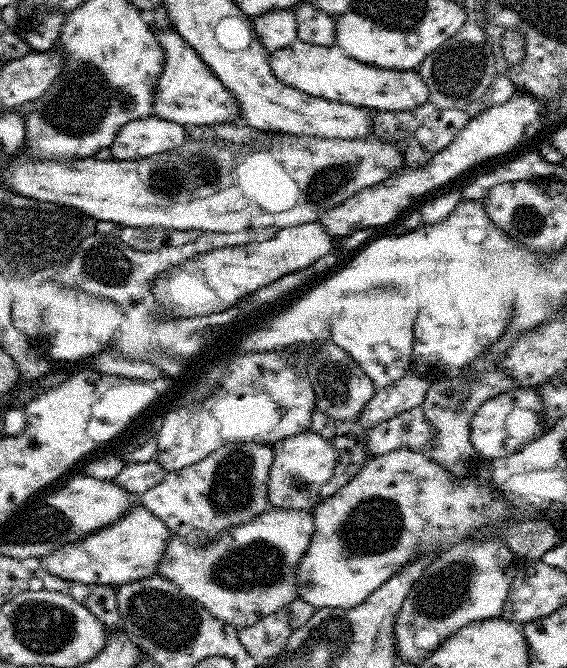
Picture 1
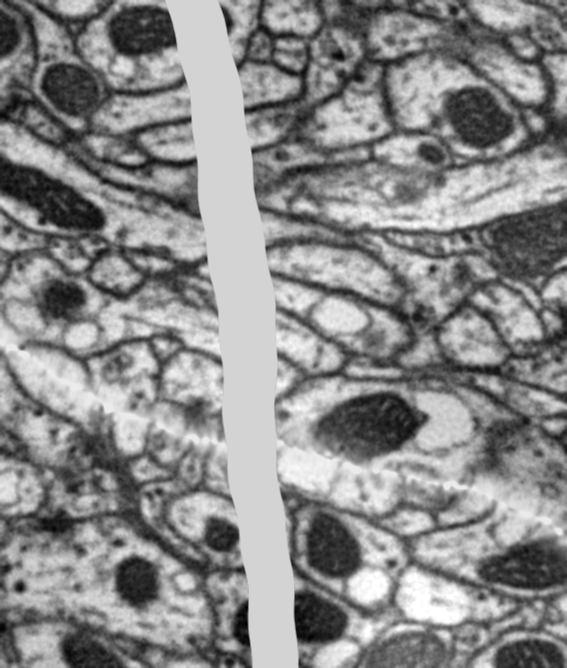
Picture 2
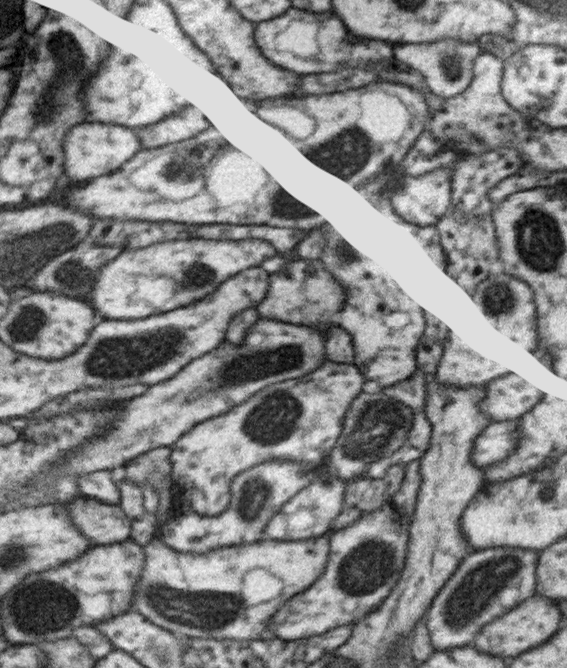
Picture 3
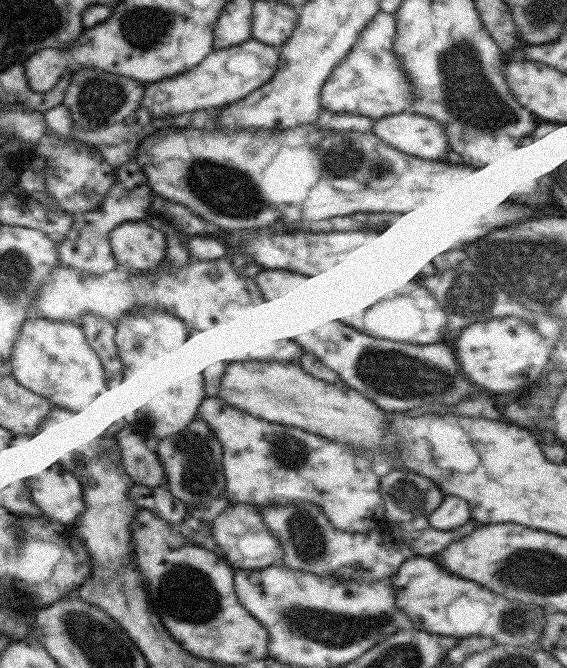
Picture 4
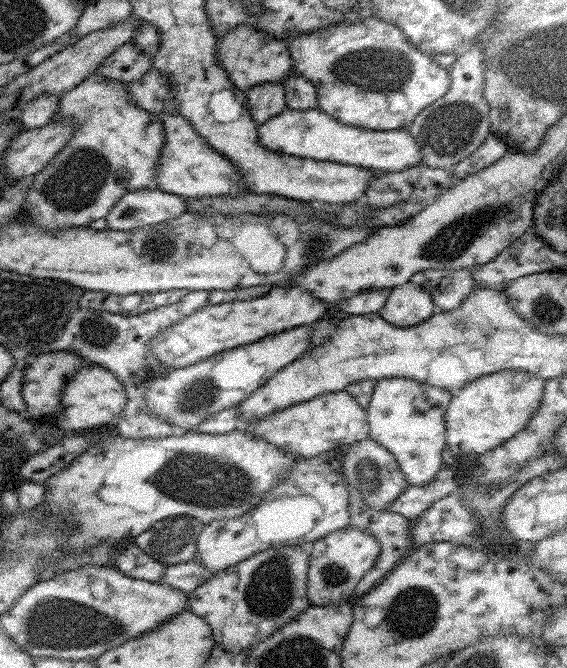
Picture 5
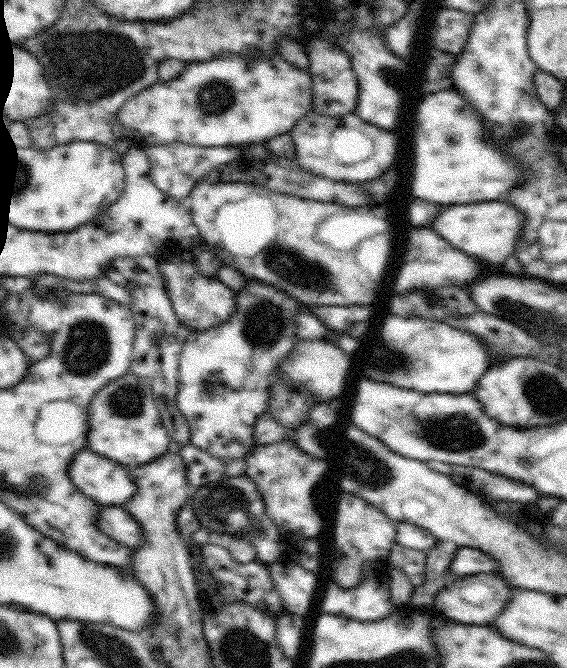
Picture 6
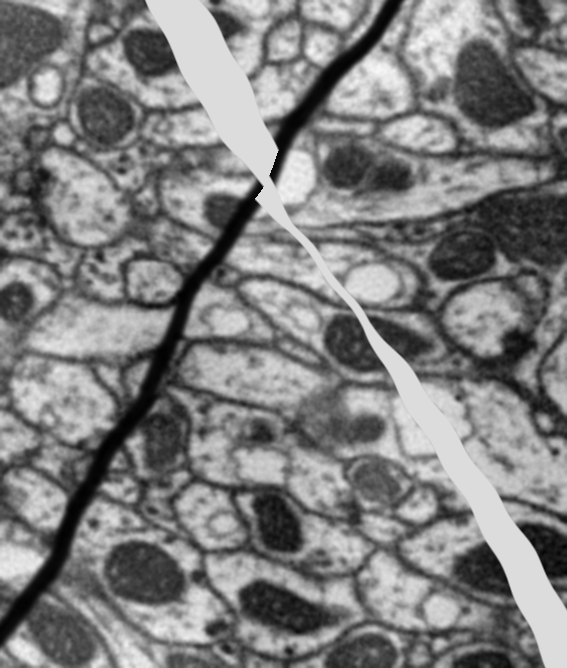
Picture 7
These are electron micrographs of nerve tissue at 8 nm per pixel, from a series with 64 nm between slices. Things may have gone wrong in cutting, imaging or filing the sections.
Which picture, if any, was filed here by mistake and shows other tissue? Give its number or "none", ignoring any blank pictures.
none

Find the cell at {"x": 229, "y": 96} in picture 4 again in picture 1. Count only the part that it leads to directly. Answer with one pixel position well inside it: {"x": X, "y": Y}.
{"x": 324, "y": 73}

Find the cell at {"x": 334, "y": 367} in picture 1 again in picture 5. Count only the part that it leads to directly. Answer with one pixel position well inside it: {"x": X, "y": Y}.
{"x": 371, "y": 469}

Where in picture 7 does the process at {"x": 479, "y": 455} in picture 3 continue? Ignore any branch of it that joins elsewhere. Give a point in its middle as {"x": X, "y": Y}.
{"x": 30, "y": 494}

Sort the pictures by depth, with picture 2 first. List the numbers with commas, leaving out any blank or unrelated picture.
2, 5, 1, 7, 4, 3, 6

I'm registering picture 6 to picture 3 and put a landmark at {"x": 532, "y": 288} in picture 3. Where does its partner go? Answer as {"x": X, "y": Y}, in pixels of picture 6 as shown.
{"x": 91, "y": 390}

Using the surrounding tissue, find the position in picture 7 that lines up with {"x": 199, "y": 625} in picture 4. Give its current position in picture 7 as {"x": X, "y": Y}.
{"x": 164, "y": 606}

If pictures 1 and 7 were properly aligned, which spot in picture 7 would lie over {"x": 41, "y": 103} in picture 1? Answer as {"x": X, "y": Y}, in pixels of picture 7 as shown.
{"x": 526, "y": 95}

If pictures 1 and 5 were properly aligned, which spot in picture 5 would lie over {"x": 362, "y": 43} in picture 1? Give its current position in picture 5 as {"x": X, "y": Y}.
{"x": 348, "y": 103}

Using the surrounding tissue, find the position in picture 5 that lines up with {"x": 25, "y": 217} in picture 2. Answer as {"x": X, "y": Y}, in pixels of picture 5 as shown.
{"x": 492, "y": 249}

